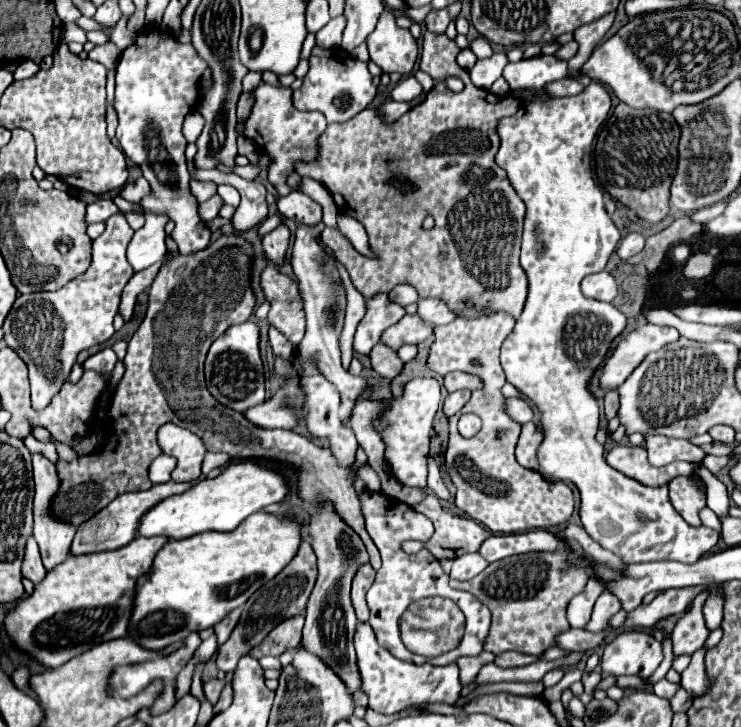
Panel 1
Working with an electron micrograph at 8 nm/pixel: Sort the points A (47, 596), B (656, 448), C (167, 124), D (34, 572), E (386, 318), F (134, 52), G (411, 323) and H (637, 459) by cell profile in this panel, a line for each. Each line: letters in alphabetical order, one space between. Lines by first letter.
A
B
C F
D
E
G
H

